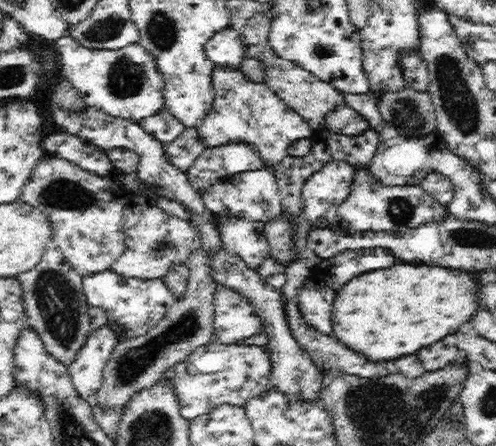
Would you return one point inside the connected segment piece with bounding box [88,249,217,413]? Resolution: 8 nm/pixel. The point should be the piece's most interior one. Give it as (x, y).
(136, 364)

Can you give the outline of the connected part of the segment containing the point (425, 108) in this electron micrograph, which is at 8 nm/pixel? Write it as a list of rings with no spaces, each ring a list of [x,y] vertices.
[[[406,88],[402,92],[383,93],[377,106],[389,131],[400,135],[403,140],[418,140],[438,132],[437,112],[428,92]]]

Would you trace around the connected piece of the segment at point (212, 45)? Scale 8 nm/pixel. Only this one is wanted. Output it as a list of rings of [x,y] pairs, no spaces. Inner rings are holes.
[[[228,28],[210,38],[205,45],[205,55],[222,69],[240,71],[241,64],[246,60],[242,44],[244,43],[235,30]]]

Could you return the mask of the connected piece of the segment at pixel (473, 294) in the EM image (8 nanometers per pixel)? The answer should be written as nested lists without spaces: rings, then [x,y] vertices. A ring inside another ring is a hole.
[[[400,264],[386,270],[374,270],[352,278],[338,290],[331,305],[331,334],[342,346],[362,354],[372,362],[398,360],[408,354],[416,354],[420,348],[442,340],[468,322],[478,309],[478,285],[470,273],[430,266]]]

